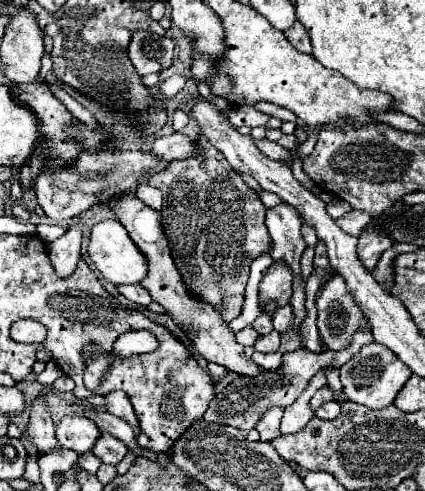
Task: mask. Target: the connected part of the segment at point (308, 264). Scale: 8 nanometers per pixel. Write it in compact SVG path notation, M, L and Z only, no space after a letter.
M307 247L302 254L301 260L300 260L300 266L301 266L301 275L304 279L304 282L307 281L308 277L311 275L313 269L314 269L314 254L315 250L314 248Z

